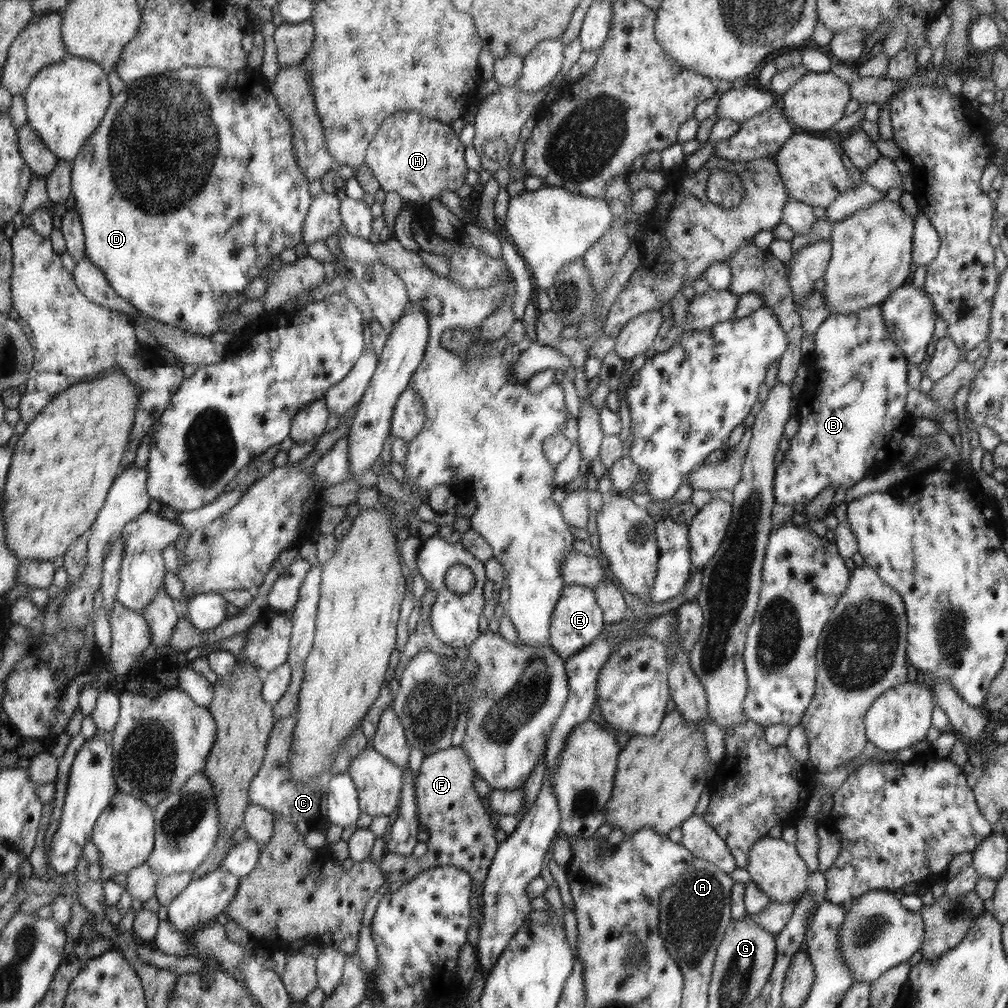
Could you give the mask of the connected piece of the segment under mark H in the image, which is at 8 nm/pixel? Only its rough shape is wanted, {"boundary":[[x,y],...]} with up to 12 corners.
{"boundary":[[388,116],[367,147],[381,189],[416,208],[466,180],[458,134]]}

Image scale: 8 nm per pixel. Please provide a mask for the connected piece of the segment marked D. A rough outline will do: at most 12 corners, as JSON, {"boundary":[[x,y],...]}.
{"boundary":[[254,70],[127,85],[72,161],[85,256],[218,332],[303,240]]}

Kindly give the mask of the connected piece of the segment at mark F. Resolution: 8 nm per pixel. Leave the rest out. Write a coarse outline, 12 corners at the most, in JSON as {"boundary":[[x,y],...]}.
{"boundary":[[462,746],[415,778],[420,858],[385,851],[398,885],[450,865],[483,884],[499,846]]}

